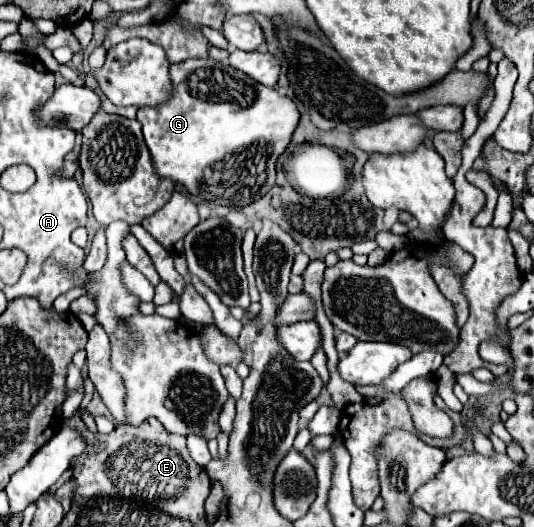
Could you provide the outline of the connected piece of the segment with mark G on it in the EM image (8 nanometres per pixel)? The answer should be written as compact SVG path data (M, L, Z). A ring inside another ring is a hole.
M210 57L176 63L170 67L170 77L174 85L172 97L158 107L138 109L138 121L142 123L142 133L156 171L162 177L182 183L190 195L218 205L244 207L266 195L274 187L276 161L286 151L300 121L296 103L228 63L220 63Z

